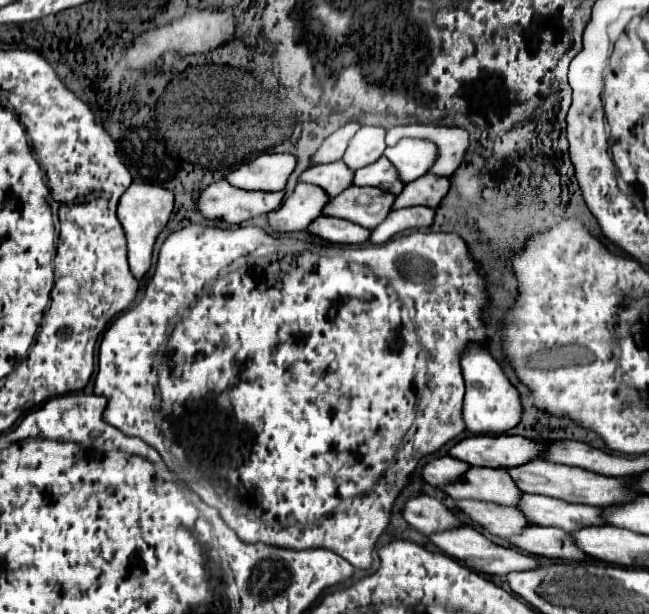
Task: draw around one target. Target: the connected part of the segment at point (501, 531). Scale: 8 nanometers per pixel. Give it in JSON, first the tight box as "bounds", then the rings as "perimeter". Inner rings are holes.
{"bounds":[455,500,529,538],"perimeter":[[[455,500],[455,506],[475,524],[479,524],[485,532],[499,538],[509,538],[511,534],[517,534],[517,530],[523,530],[521,526],[529,526],[523,514],[519,514],[511,506],[481,500]]]}

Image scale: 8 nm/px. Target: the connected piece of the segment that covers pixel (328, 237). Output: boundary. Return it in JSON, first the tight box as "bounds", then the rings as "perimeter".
{"bounds":[307,216,369,244],"perimeter":[[[323,216],[315,218],[307,226],[307,232],[331,244],[365,244],[369,234],[369,230],[363,230],[353,222],[345,222],[339,218],[323,218]]]}

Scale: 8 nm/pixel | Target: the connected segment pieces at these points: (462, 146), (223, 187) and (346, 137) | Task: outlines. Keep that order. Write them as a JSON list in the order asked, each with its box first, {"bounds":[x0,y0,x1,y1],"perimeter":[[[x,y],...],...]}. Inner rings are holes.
[{"bounds":[387,124,469,176],"perimeter":[[[409,124],[395,126],[387,132],[387,146],[395,146],[401,138],[421,138],[429,140],[437,146],[437,158],[429,168],[433,176],[451,176],[463,160],[463,154],[469,146],[469,134],[463,128],[447,128],[447,126],[425,126],[425,124]]]},{"bounds":[195,182,285,224],"perimeter":[[[229,182],[209,184],[195,200],[197,212],[207,220],[241,224],[249,218],[267,214],[281,204],[285,192],[247,192],[235,190]]]},{"bounds":[309,122,361,166],"perimeter":[[[349,122],[343,128],[339,128],[337,132],[333,132],[329,138],[325,138],[323,144],[317,148],[317,152],[311,156],[309,166],[319,166],[319,164],[341,160],[351,136],[355,136],[355,132],[359,128],[361,128],[359,122]]]}]

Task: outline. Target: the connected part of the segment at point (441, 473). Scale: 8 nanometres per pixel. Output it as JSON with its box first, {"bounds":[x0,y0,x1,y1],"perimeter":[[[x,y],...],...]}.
{"bounds":[421,456,471,486],"perimeter":[[[439,456],[423,466],[421,478],[431,486],[443,486],[443,484],[451,484],[451,482],[459,480],[459,476],[463,472],[467,472],[469,468],[471,466],[467,466],[465,462],[459,462],[451,456]]]}

